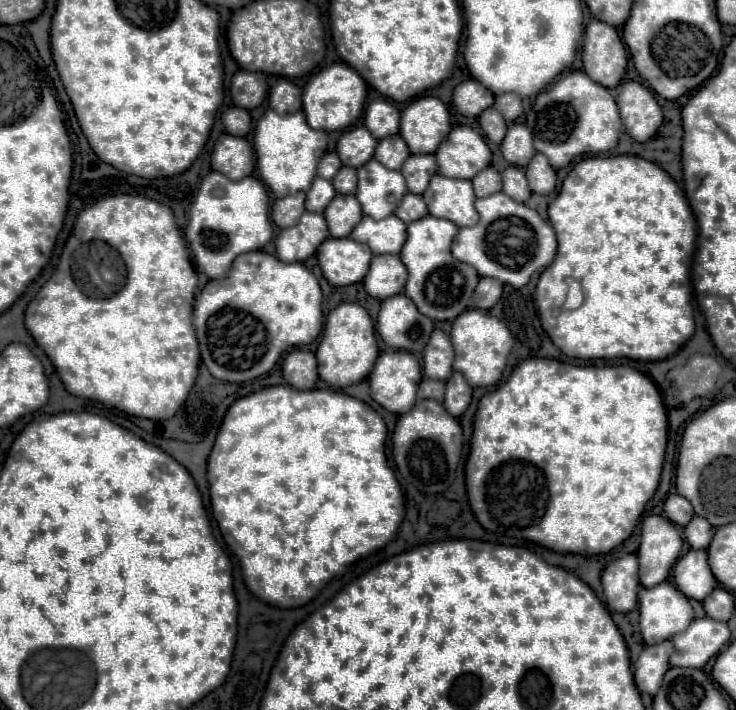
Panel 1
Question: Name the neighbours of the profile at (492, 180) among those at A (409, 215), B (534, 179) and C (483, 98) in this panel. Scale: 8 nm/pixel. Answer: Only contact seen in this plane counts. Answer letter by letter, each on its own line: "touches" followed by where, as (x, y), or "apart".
A: apart
B: apart
C: apart

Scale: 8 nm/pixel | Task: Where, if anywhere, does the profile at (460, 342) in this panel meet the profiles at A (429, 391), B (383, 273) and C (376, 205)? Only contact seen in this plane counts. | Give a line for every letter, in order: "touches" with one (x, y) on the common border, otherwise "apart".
A: apart
B: apart
C: apart

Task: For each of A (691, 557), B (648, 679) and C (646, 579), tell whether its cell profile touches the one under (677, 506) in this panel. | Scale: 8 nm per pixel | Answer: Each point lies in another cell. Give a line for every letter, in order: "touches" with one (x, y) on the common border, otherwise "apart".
A: apart
B: apart
C: touches (671, 521)

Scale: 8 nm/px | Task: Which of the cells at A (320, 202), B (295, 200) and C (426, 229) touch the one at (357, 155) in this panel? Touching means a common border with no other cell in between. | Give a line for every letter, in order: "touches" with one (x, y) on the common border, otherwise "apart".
A: apart
B: apart
C: apart

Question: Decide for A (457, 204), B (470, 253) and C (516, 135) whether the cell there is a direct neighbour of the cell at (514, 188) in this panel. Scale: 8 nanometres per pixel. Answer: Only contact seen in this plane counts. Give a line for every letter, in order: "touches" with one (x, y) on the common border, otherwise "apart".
A: apart
B: touches (513, 198)
C: touches (516, 166)

